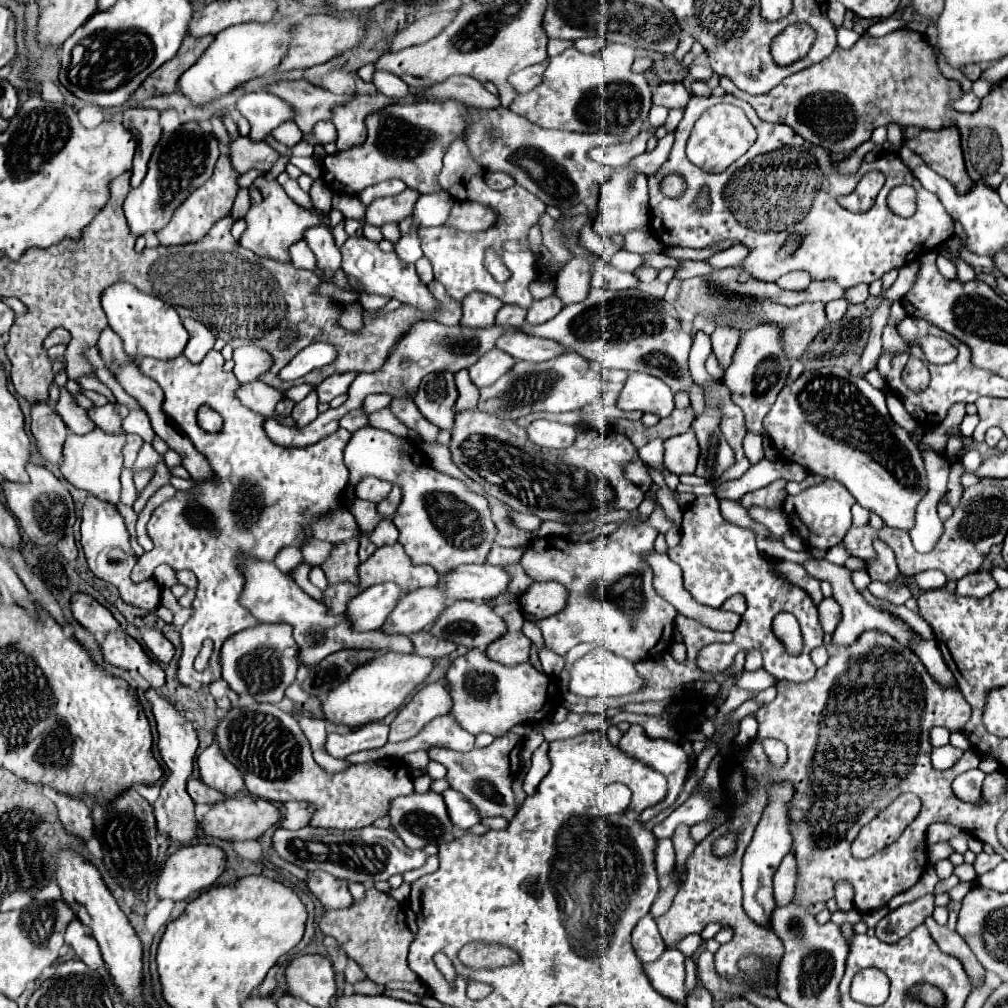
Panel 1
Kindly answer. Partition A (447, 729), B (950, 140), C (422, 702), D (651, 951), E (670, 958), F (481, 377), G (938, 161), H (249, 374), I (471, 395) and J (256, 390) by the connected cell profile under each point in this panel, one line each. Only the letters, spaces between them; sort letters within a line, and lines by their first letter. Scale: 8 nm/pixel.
A
B G
C
D
E
F
H
I
J

